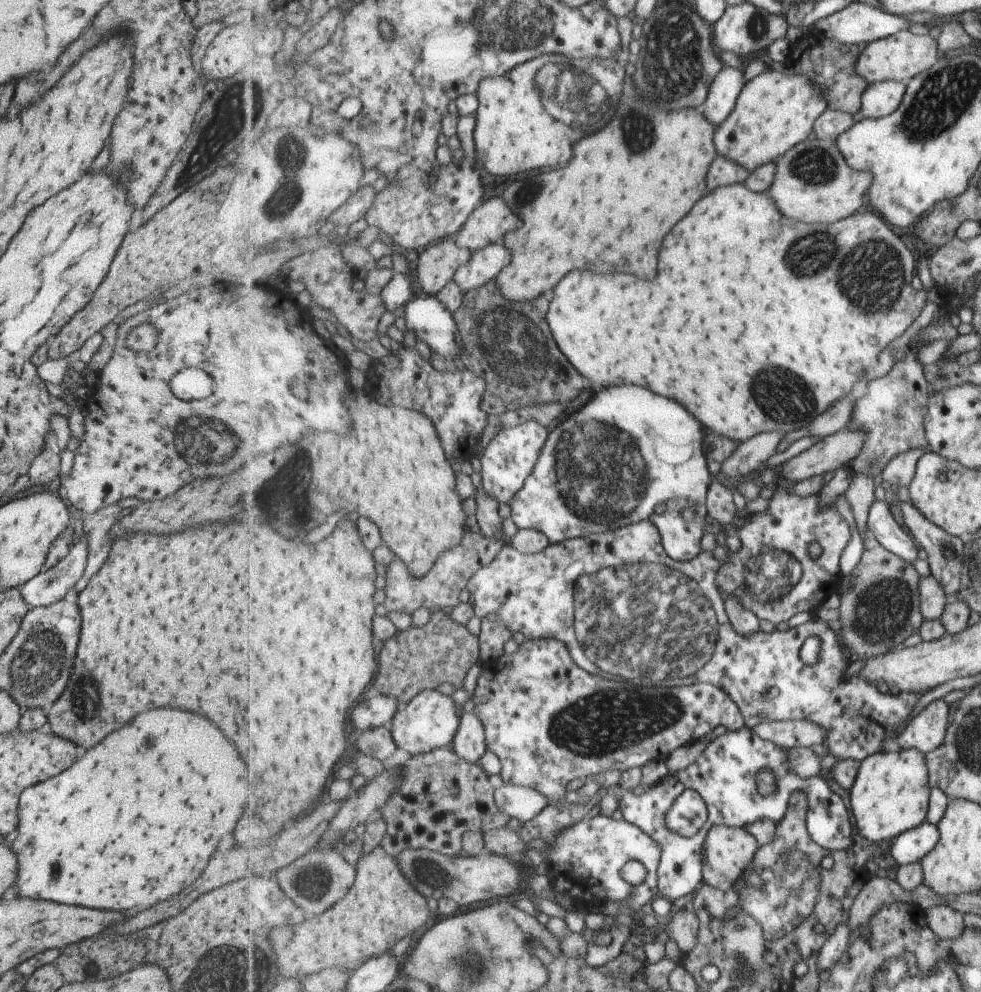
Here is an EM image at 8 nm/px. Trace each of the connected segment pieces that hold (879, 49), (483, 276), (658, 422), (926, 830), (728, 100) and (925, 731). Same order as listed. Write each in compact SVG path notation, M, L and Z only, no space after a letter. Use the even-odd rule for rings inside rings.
M908 29L868 44L860 56L856 71L871 83L901 81L907 84L913 76L927 71L936 62L936 40L926 34L913 34Z
M493 243L475 251L467 264L456 272L454 280L460 284L463 292L491 284L505 266L511 264L511 250L503 244Z
M603 388L581 410L568 412L550 432L532 475L509 503L511 518L520 529L544 532L551 544L651 521L660 530L663 546L670 557L683 562L696 559L703 552L707 490L713 481L704 449L706 432L703 424L685 406L659 396L649 388ZM659 504L666 506L660 514L655 512ZM687 508L694 508L695 512L695 518L690 522L683 518L683 510Z
M928 820L900 834L890 848L890 854L899 866L914 863L936 846L939 832Z
M727 65L712 82L702 112L716 128L731 116L736 107L740 94L747 84L744 71L741 67Z
M936 699L923 707L901 732L897 742L903 749L915 749L924 754L935 751L946 733L948 705Z

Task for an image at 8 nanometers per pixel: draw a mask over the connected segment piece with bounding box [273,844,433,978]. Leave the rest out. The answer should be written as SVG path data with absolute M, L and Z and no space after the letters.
M381 844L373 852L363 855L356 864L356 883L352 890L332 906L325 914L314 915L301 926L289 926L285 932L273 942L277 944L279 954L279 966L283 976L307 976L313 972L319 972L323 968L339 967L345 971L353 972L368 962L372 956L384 955L387 951L403 940L409 934L419 935L421 926L427 926L427 920L433 918L429 910L427 897L405 876L396 857L391 856Z

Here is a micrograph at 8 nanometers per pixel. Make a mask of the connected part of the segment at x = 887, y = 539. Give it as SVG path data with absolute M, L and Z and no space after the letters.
M876 500L870 508L868 529L881 544L885 545L885 548L897 556L908 560L911 564L917 559L917 548L913 537L893 518L889 503L885 500Z

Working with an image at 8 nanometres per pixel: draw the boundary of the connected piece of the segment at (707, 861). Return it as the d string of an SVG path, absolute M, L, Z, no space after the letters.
M725 824L714 826L704 842L703 882L724 891L731 890L735 882L741 878L743 870L751 866L751 860L757 854L759 847L759 841L752 832L748 831L747 827L737 828Z

